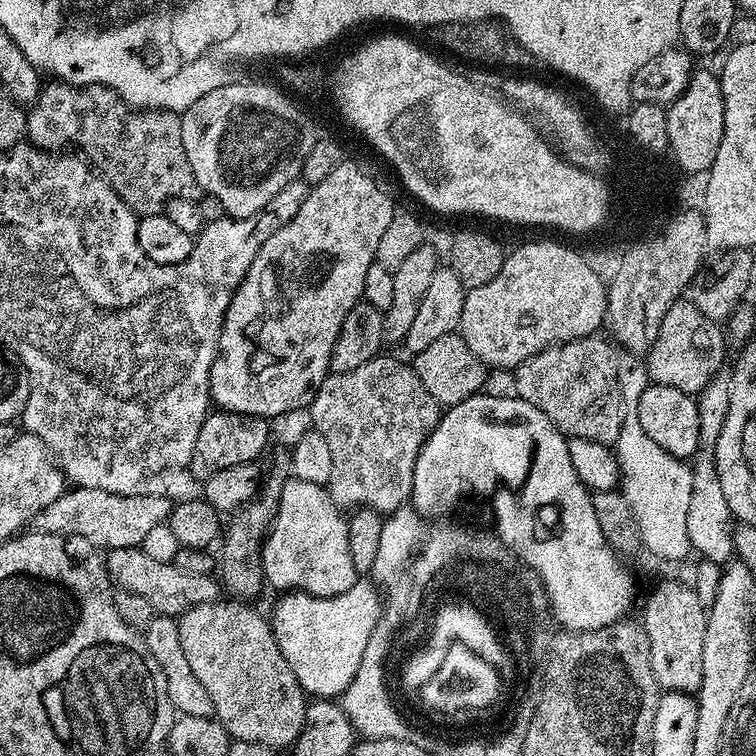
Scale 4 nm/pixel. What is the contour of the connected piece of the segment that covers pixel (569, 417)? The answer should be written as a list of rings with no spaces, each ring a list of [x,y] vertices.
[[[603,335],[583,336],[577,340],[568,340],[565,344],[552,344],[538,354],[526,358],[514,369],[516,376],[515,395],[521,400],[530,402],[530,406],[538,406],[559,432],[568,438],[586,438],[590,442],[615,445],[618,434],[622,434],[624,421],[624,403],[620,393],[620,368],[612,348],[603,340]]]

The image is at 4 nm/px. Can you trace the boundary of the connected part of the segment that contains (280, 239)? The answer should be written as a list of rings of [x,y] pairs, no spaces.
[[[348,162],[340,163],[322,182],[311,185],[307,189],[302,206],[290,218],[290,222],[282,224],[278,230],[274,230],[266,238],[266,242],[258,250],[254,262],[250,262],[250,270],[244,281],[238,286],[234,298],[224,315],[220,341],[214,362],[210,366],[210,386],[208,395],[211,403],[217,409],[225,412],[237,412],[247,416],[284,416],[287,412],[296,412],[299,408],[307,409],[316,396],[316,391],[322,386],[322,382],[330,375],[330,358],[334,350],[334,342],[338,342],[338,330],[342,330],[342,322],[346,322],[346,314],[356,304],[361,303],[364,294],[364,283],[366,282],[366,270],[370,270],[372,264],[377,263],[376,251],[386,226],[390,225],[394,215],[392,200],[359,168],[356,164]]]

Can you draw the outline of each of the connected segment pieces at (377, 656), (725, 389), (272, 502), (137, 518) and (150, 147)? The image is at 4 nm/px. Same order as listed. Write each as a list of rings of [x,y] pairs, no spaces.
[[[371,632],[370,640],[367,642],[366,651],[362,654],[361,665],[358,666],[358,674],[354,682],[340,697],[340,705],[343,711],[355,726],[357,733],[363,739],[377,740],[378,738],[398,738],[399,740],[409,740],[415,744],[424,744],[426,738],[420,732],[415,732],[402,717],[396,713],[396,708],[392,705],[389,687],[376,688],[376,684],[386,678],[384,662],[386,660],[386,648],[391,640],[387,636],[376,636]]]
[[[717,374],[698,393],[696,409],[698,410],[700,447],[696,449],[695,456],[690,460],[694,490],[690,490],[690,507],[686,513],[686,534],[691,551],[697,552],[697,557],[723,566],[734,556],[732,551],[734,517],[726,502],[726,494],[722,494],[722,482],[718,482],[716,469],[718,434],[722,434],[722,422],[726,422],[726,410],[730,410],[730,380],[727,375]]]
[[[291,451],[274,453],[268,468],[266,464],[266,475],[263,477],[259,490],[256,491],[256,497],[246,501],[238,511],[227,517],[226,527],[222,532],[222,543],[219,545],[220,552],[218,551],[218,580],[223,591],[231,599],[252,602],[255,601],[254,598],[260,591],[265,591],[266,581],[262,566],[264,539],[267,538],[274,518],[278,514],[282,490],[290,479],[291,471]]]
[[[72,486],[34,517],[34,528],[37,532],[59,536],[81,536],[101,550],[138,548],[152,527],[167,521],[174,507],[173,501],[168,499],[167,495],[123,496],[106,490]]]
[[[48,82],[41,87],[40,97],[36,99],[35,105],[27,109],[28,114],[28,134],[27,139],[36,147],[44,149],[46,152],[59,153],[67,144],[73,144],[75,151],[79,153],[83,159],[92,165],[95,171],[99,172],[104,180],[118,194],[118,198],[122,198],[122,202],[126,202],[126,206],[130,206],[130,210],[135,212],[137,217],[142,216],[159,216],[163,213],[164,208],[174,198],[184,198],[186,200],[196,200],[201,195],[198,182],[194,178],[194,170],[190,170],[190,162],[186,158],[186,146],[182,146],[182,122],[180,116],[174,112],[162,112],[159,110],[141,110],[139,108],[131,108],[129,104],[123,100],[114,90],[110,90],[101,84],[85,84],[77,86],[74,84],[66,84],[63,82]]]

